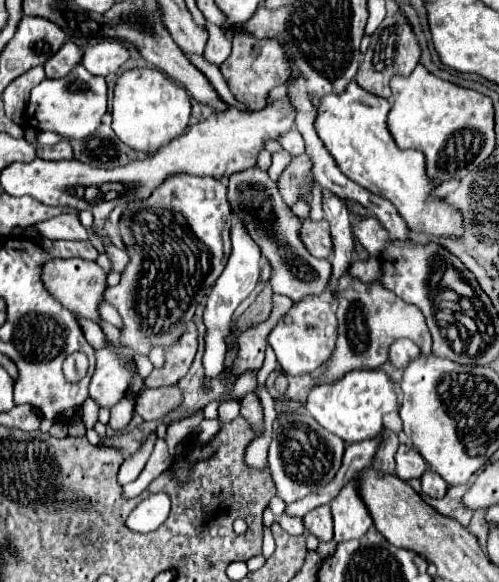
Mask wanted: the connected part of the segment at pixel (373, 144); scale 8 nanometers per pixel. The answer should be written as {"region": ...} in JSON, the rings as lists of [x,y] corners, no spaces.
{"region":[[[350,82],[350,86],[346,86],[342,94],[330,94],[322,98],[322,102],[318,104],[314,128],[326,150],[336,160],[338,168],[352,182],[390,200],[410,228],[428,232],[436,238],[460,236],[462,216],[458,214],[458,210],[442,200],[426,202],[434,184],[426,176],[424,154],[420,150],[400,150],[396,146],[386,126],[388,112],[388,100],[362,90],[356,82]]]}

